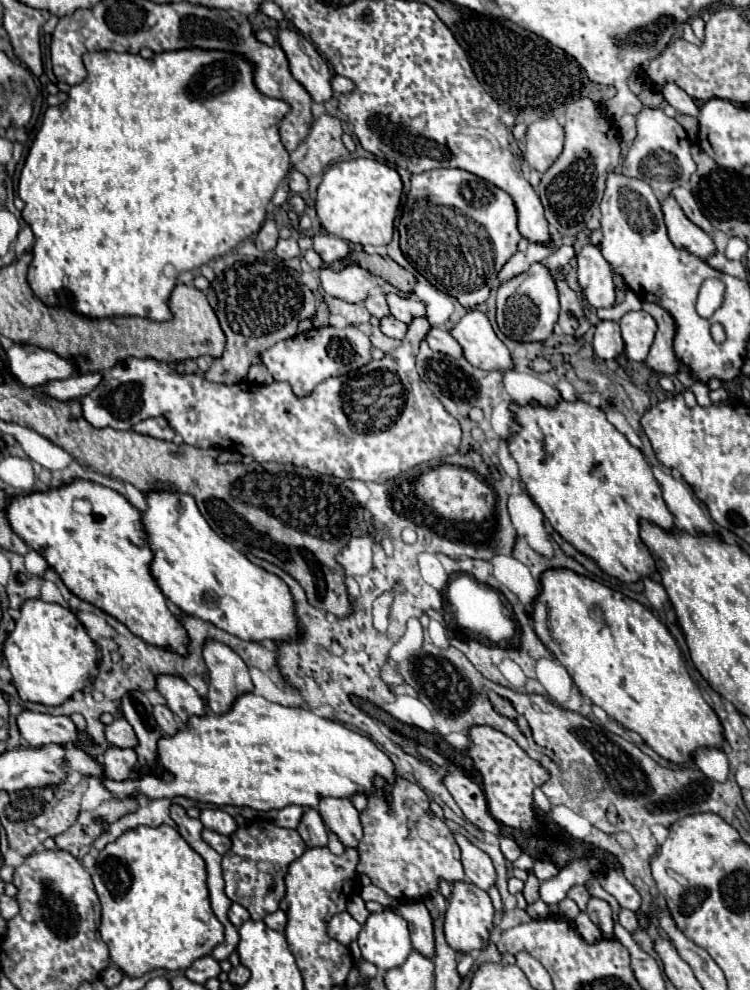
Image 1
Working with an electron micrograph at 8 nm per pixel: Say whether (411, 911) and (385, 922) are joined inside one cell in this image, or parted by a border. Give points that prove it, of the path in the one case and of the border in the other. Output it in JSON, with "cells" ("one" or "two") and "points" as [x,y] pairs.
{"cells":"two","points":[[395,910],[396,913],[399,914],[399,916],[402,916],[407,921],[408,929],[410,932],[410,939],[414,951]]}

